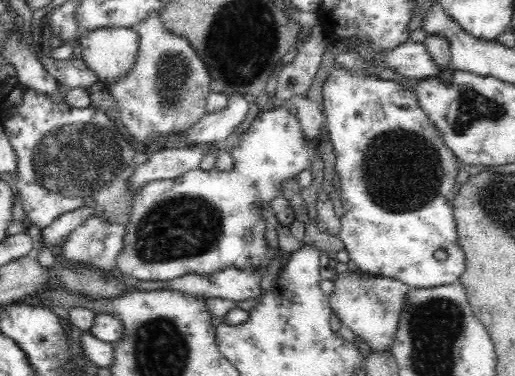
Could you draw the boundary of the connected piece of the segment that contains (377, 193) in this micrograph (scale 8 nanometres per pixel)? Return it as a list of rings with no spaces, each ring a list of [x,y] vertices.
[[[338,59],[334,62],[336,62],[336,65],[334,65],[336,69],[331,71],[330,67],[330,75],[323,82],[321,88],[322,96],[324,96],[324,111],[326,111],[324,121],[327,125],[327,133],[332,144],[332,151],[336,156],[336,174],[340,178],[338,191],[340,192],[340,200],[342,200],[344,206],[344,216],[341,218],[339,238],[349,253],[349,258],[356,263],[356,267],[360,271],[382,275],[384,278],[388,277],[389,279],[400,281],[408,287],[428,288],[459,282],[459,278],[465,271],[466,263],[462,248],[458,244],[453,208],[449,205],[452,187],[456,183],[459,170],[459,160],[454,155],[454,152],[448,148],[435,123],[425,115],[425,111],[417,103],[416,95],[413,93],[413,87],[396,82],[394,79],[376,79],[375,77],[367,77],[363,73],[347,71],[347,69],[342,71],[342,64],[337,65]]]

